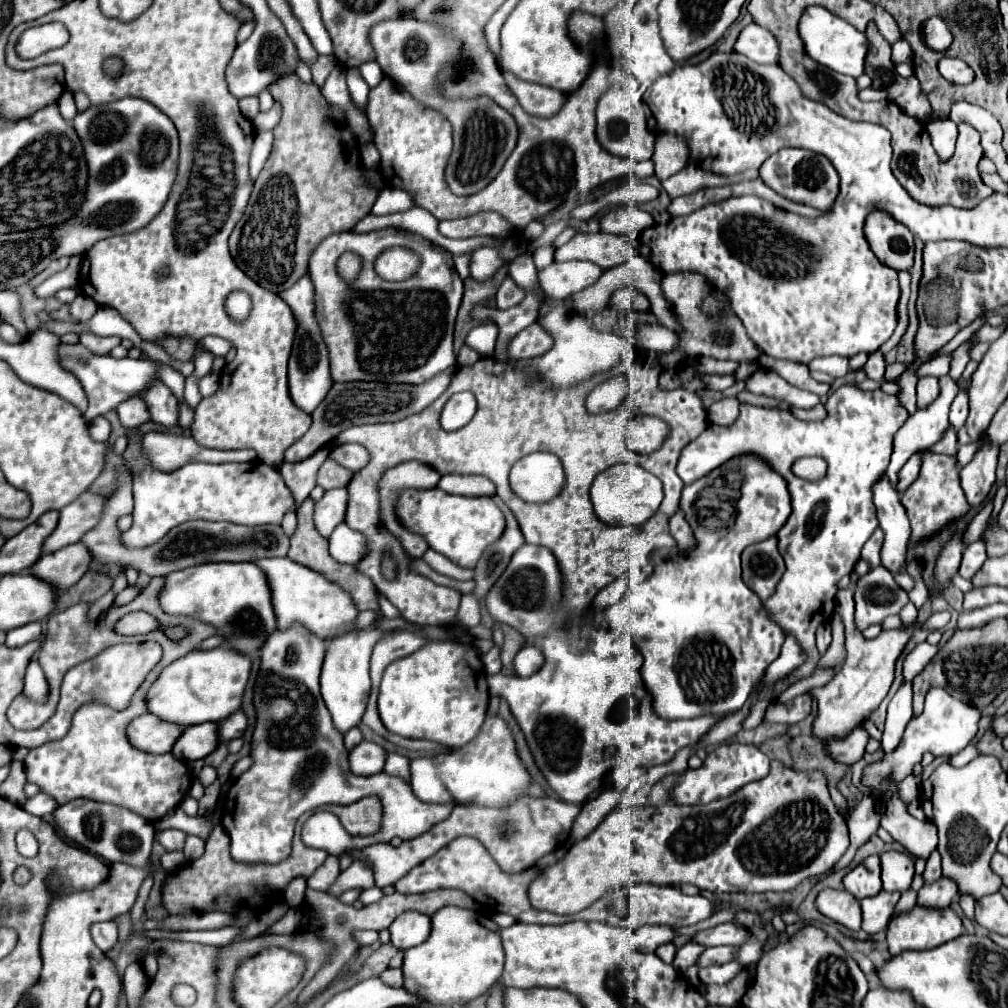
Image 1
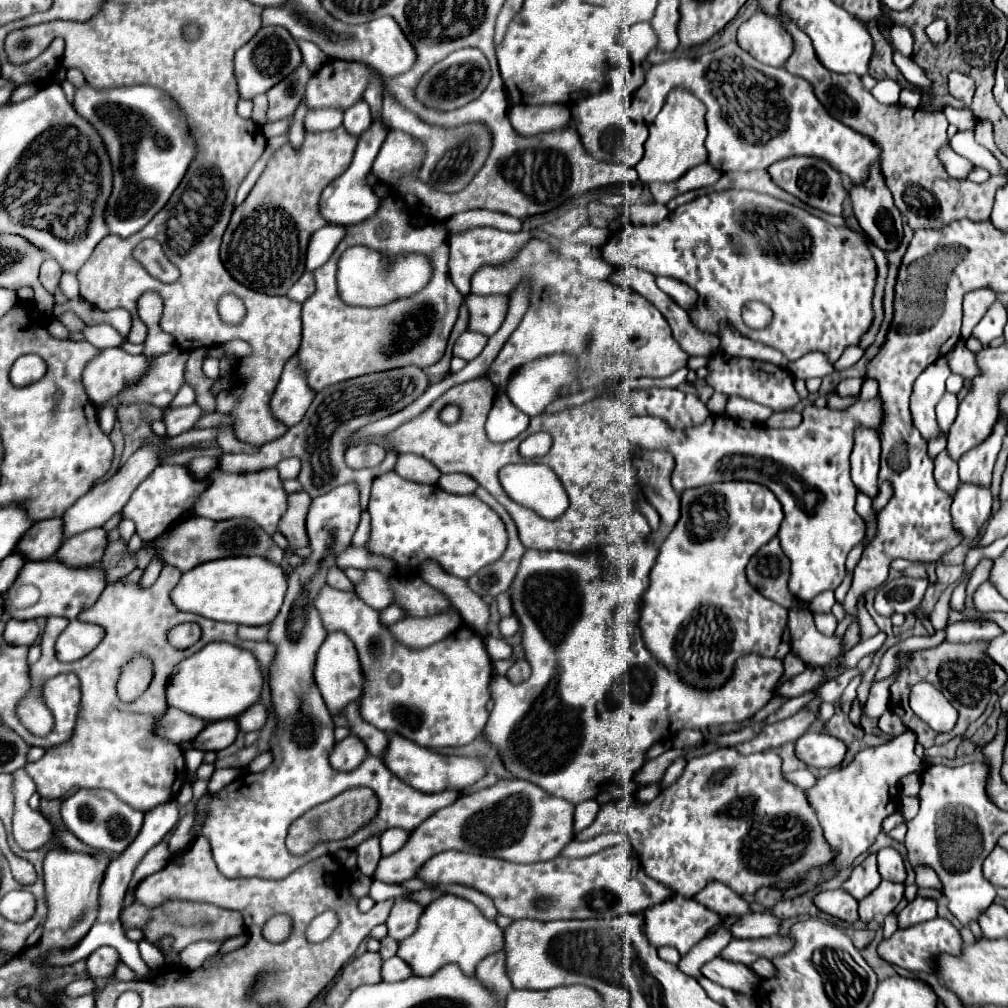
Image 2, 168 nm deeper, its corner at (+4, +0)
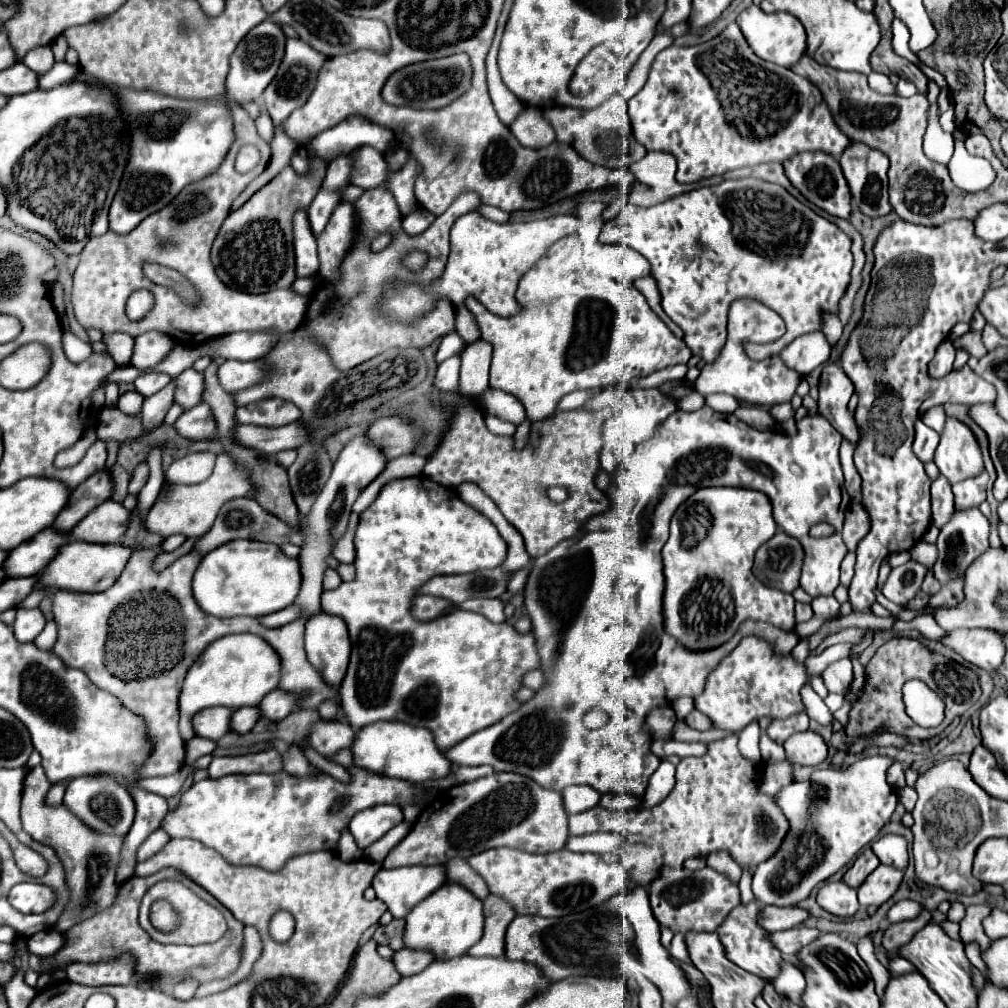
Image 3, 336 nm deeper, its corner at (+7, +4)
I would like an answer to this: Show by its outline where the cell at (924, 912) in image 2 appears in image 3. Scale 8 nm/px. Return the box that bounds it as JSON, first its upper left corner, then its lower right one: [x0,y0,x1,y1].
[881,911,931,953]

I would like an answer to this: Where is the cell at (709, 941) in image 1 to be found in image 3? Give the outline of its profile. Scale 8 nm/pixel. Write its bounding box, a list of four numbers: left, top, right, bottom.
[759,905,809,933]

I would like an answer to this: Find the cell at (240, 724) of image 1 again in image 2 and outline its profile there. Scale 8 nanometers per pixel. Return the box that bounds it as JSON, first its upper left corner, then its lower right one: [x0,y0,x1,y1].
[238,703,266,733]

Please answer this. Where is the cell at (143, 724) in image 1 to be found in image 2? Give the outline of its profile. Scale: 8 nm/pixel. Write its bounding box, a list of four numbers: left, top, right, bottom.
[154,709,206,745]

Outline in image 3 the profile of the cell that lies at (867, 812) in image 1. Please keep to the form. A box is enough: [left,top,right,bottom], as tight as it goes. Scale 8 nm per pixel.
[773,961,805,1007]

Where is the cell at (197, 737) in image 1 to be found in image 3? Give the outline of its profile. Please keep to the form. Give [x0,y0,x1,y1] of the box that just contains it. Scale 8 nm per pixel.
[231,707,261,733]

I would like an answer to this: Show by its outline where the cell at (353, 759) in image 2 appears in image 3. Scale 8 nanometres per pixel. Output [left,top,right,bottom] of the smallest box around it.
[307,719,355,757]

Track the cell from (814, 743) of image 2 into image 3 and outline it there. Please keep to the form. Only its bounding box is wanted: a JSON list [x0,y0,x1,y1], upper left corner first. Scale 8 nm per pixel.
[785,731,827,765]

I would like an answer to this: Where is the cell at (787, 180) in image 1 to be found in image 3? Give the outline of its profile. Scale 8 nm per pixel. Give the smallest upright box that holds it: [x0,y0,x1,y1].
[783,151,851,219]

